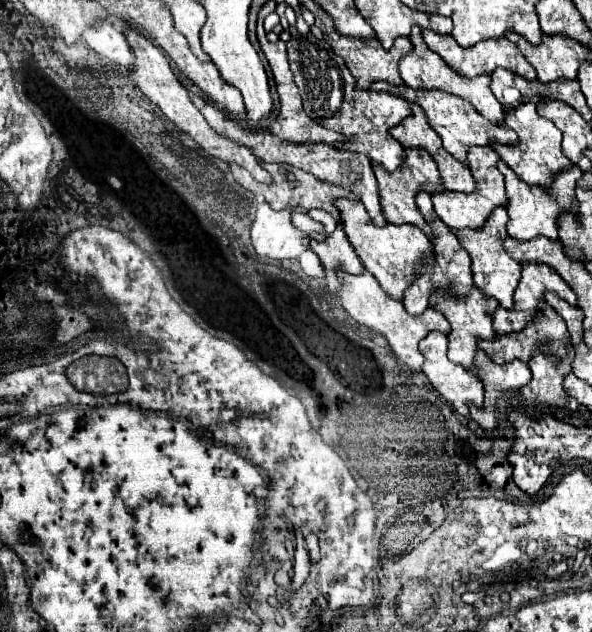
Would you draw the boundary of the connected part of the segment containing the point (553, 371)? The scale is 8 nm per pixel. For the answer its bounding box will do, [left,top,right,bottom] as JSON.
[521,344,575,408]

